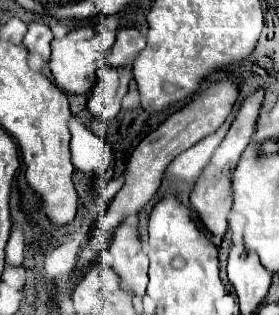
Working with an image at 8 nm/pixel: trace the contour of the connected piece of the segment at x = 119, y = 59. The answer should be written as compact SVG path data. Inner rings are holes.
M127 27L117 33L117 41L111 47L111 53L107 57L107 63L111 67L123 67L127 63L133 63L137 53L145 47L145 37L139 29Z

